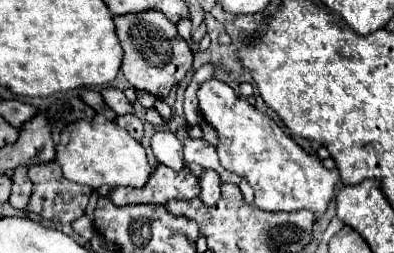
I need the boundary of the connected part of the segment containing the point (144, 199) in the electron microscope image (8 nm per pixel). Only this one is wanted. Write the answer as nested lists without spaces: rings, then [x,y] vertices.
[[[159,165],[145,189],[129,191],[129,187],[115,187],[109,193],[109,199],[115,205],[137,205],[137,203],[161,203],[165,205],[169,199],[193,199],[201,193],[199,179],[185,167],[183,171],[173,171],[165,165]]]

